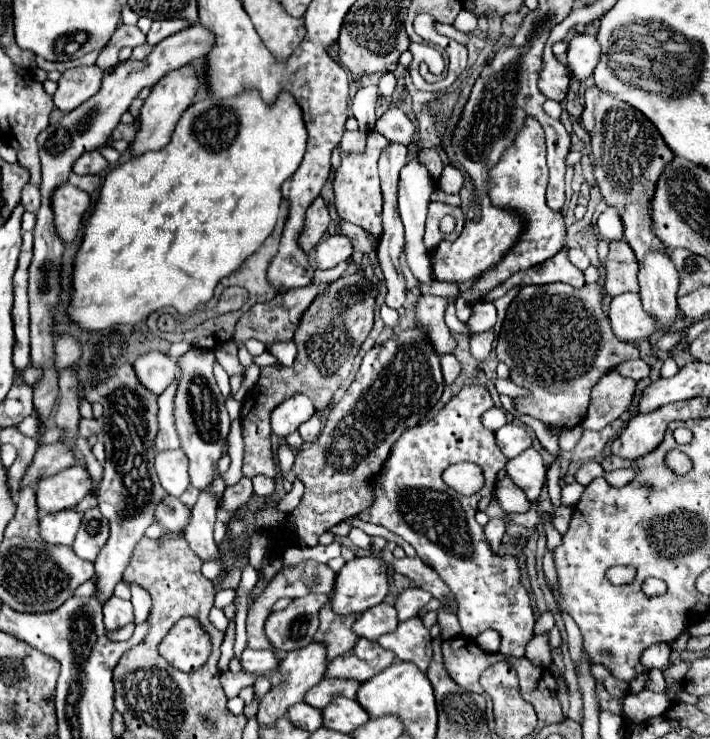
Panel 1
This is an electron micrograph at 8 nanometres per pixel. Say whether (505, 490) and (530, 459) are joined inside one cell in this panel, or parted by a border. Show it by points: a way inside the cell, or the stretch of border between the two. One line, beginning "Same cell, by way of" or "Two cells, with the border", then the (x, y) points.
Two cells, with the border (507, 475), (521, 490), (523, 490), (525, 496), (527, 496), (527, 500), (532, 503)

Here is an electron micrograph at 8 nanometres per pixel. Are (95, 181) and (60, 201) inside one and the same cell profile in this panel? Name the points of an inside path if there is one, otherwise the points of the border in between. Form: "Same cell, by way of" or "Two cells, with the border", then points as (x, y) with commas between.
Two cells, with the border (68, 183), (72, 184), (73, 186), (76, 186), (76, 189), (82, 190), (83, 192), (87, 192), (87, 194), (91, 195)

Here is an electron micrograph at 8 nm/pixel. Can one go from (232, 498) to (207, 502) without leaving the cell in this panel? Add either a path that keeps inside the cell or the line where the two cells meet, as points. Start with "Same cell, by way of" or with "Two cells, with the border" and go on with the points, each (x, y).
Two cells, with the border (218, 546), (214, 540), (214, 525), (217, 520), (217, 510), (220, 498), (224, 494), (224, 491), (227, 487)

